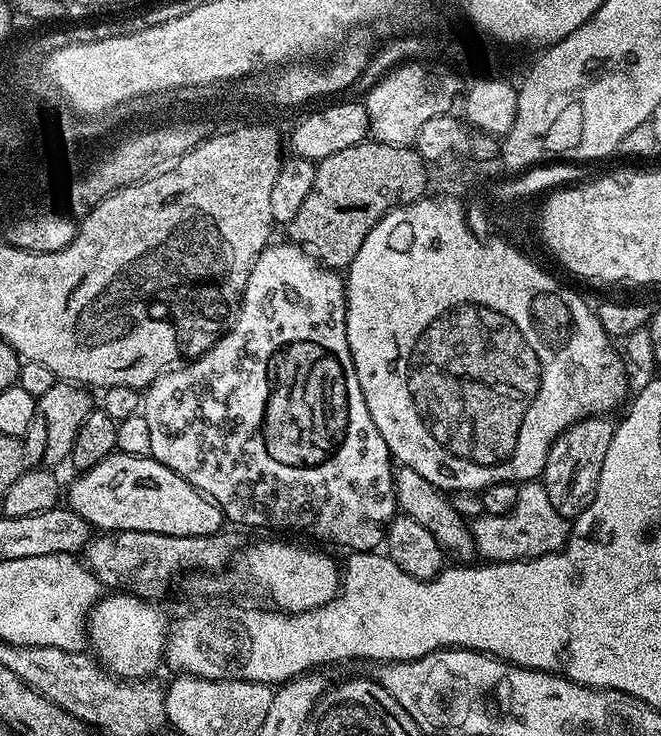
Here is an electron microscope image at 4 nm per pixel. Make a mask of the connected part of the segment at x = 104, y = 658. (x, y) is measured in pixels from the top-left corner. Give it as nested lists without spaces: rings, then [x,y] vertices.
[[[120,590],[115,594],[105,595],[92,607],[92,612],[88,616],[88,623],[86,625],[86,636],[90,641],[90,648],[92,644],[93,650],[91,649],[91,651],[94,653],[95,659],[103,667],[107,668],[112,675],[119,676],[125,680],[143,680],[151,677],[153,675],[152,671],[159,664],[162,664],[168,646],[170,619],[168,620],[167,614],[156,604],[159,603]]]

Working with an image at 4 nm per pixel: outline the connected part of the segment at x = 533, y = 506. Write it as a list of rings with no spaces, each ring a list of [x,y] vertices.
[[[535,479],[519,485],[517,502],[508,513],[480,514],[476,521],[471,521],[470,527],[477,553],[485,561],[533,560],[563,548],[568,541],[570,520],[554,510],[550,494],[546,494],[543,483]]]

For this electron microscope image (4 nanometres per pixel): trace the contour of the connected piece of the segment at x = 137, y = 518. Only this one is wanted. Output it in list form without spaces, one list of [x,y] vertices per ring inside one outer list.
[[[115,451],[75,478],[77,480],[66,488],[67,507],[76,511],[93,529],[101,533],[138,530],[171,536],[215,536],[223,529],[220,527],[226,524],[224,511],[213,502],[212,497],[205,496],[194,486],[190,486],[186,478],[174,474],[170,466],[162,466],[162,462],[151,456],[131,456]]]

